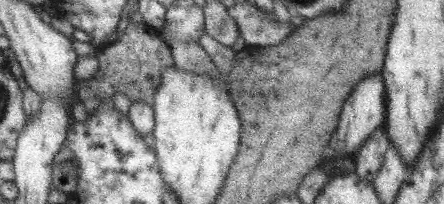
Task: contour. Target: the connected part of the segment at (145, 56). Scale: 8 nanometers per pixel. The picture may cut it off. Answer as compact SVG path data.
M130 22L124 34L113 43L101 47L96 56L99 59L98 72L90 79L80 80L76 91L88 113L95 113L105 100L112 99L117 93L123 93L131 103L141 101L153 108L162 72L175 67L171 47L161 37L160 29L150 27L145 22Z

